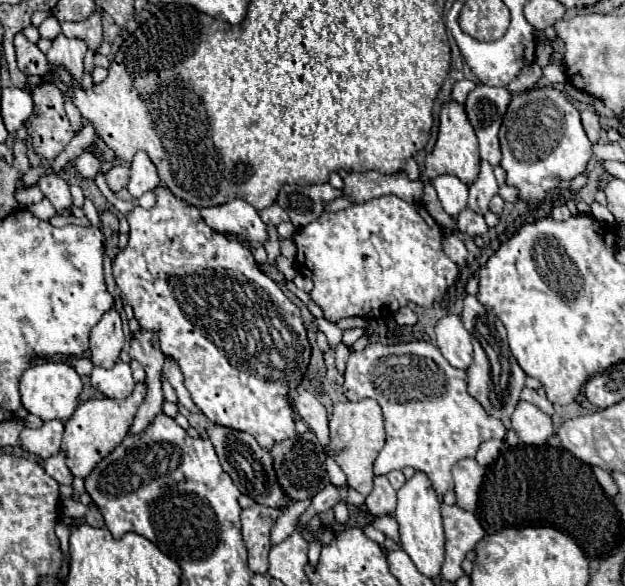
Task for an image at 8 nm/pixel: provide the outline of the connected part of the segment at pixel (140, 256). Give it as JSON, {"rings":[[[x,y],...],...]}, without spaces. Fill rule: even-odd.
{"rings":[[[158,186],[154,190],[154,194],[156,194],[156,204],[150,210],[144,210],[140,206],[136,206],[134,210],[130,210],[126,214],[126,220],[130,224],[130,234],[128,234],[130,240],[128,240],[128,246],[122,252],[118,252],[118,256],[114,258],[114,264],[112,264],[116,284],[118,284],[120,292],[122,292],[122,302],[130,304],[134,308],[134,316],[140,322],[142,330],[158,332],[162,352],[166,356],[172,356],[178,362],[178,366],[180,366],[180,370],[184,374],[184,386],[190,392],[192,402],[206,414],[206,418],[210,422],[214,422],[214,424],[222,424],[222,426],[252,434],[262,448],[270,450],[274,446],[274,442],[282,442],[286,438],[296,436],[294,412],[292,412],[288,394],[290,394],[290,390],[294,390],[300,384],[302,376],[306,374],[308,360],[310,360],[310,344],[308,344],[306,330],[304,330],[304,324],[302,324],[302,318],[300,318],[300,310],[284,296],[284,292],[276,286],[274,280],[270,280],[264,272],[260,272],[260,268],[254,262],[252,252],[246,246],[242,246],[238,240],[228,240],[224,234],[220,234],[220,232],[212,230],[210,226],[206,226],[206,222],[200,216],[198,206],[186,204],[184,200],[176,198],[164,186]]]}

